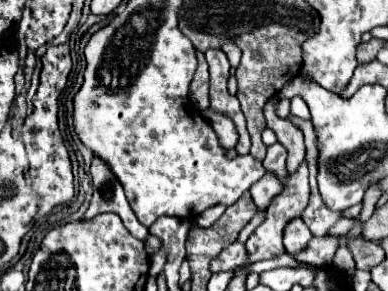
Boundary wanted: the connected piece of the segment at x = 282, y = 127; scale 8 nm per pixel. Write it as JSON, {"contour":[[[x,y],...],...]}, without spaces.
{"contour":[[[270,100],[264,108],[264,118],[266,118],[266,126],[270,130],[274,130],[278,142],[286,148],[288,158],[286,158],[286,170],[288,176],[300,166],[300,162],[304,160],[304,140],[302,140],[302,132],[290,122],[290,120],[278,120],[276,112],[274,112],[276,100]]]}

